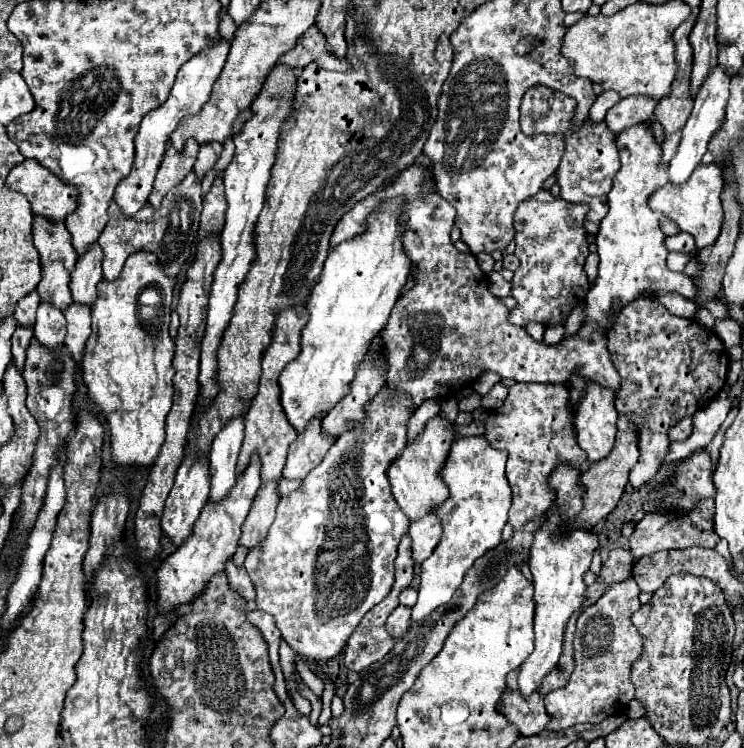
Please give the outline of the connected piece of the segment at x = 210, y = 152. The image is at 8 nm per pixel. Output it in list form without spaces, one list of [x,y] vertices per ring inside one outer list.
[[[202,144],[200,146],[198,160],[194,164],[194,170],[196,170],[198,178],[202,178],[210,168],[214,168],[220,152],[222,152],[222,144]]]

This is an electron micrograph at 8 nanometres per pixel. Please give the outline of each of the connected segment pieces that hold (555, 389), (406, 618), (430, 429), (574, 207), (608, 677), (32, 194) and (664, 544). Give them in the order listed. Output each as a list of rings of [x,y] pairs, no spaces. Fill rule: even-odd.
[[[518,382],[510,388],[510,394],[502,408],[492,410],[486,418],[486,440],[494,448],[508,452],[506,476],[512,488],[512,506],[508,522],[514,528],[524,526],[528,520],[542,516],[554,502],[556,492],[548,484],[548,476],[560,466],[570,464],[582,468],[588,458],[580,450],[574,438],[572,416],[568,416],[568,388],[564,384],[526,384]]]
[[[398,606],[386,620],[386,630],[394,638],[406,634],[408,626],[410,626],[410,608],[408,606]]]
[[[434,416],[432,420],[426,422],[424,430],[416,436],[416,440],[406,444],[400,456],[388,466],[388,480],[392,486],[392,494],[410,520],[418,520],[430,514],[432,506],[442,504],[448,498],[448,488],[444,486],[438,474],[446,462],[454,436],[456,436],[456,424],[440,416]]]
[[[540,190],[536,196],[532,196],[532,200],[520,204],[514,216],[514,254],[520,258],[520,266],[512,280],[512,296],[518,302],[508,316],[512,324],[526,326],[532,320],[542,324],[560,324],[584,298],[588,292],[584,260],[590,254],[584,230],[586,214],[586,204],[566,202],[558,196],[552,196],[550,190]]]
[[[626,578],[622,582],[616,582],[612,586],[606,588],[606,592],[602,594],[602,598],[592,604],[596,606],[590,614],[588,614],[588,608],[582,612],[582,616],[578,618],[578,624],[576,624],[576,634],[574,634],[574,650],[576,650],[576,668],[570,676],[570,682],[560,688],[560,690],[554,690],[550,694],[544,696],[544,704],[546,704],[546,710],[548,710],[548,716],[552,718],[548,722],[548,730],[566,730],[574,724],[584,724],[584,722],[600,722],[612,714],[620,714],[624,712],[624,708],[628,706],[630,700],[634,700],[634,684],[630,680],[630,668],[634,664],[634,660],[640,656],[642,652],[642,636],[640,632],[636,630],[636,626],[630,622],[632,614],[642,606],[638,596],[640,596],[640,588],[638,584],[634,582],[634,578]]]
[[[24,160],[6,178],[10,190],[22,192],[32,204],[32,212],[50,220],[64,220],[76,208],[78,190],[62,184],[48,168],[36,160]]]
[[[702,500],[700,508],[676,516],[676,514],[648,514],[642,518],[640,524],[636,524],[632,536],[630,536],[630,552],[632,552],[632,562],[640,560],[642,556],[660,552],[660,550],[670,550],[670,548],[690,548],[690,546],[702,546],[702,548],[714,548],[720,542],[720,538],[714,532],[714,500]]]

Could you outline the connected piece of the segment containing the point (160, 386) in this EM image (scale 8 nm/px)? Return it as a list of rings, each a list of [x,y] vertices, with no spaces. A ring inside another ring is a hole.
[[[140,250],[128,256],[116,280],[100,280],[96,304],[92,304],[92,334],[82,358],[84,382],[88,396],[104,412],[112,434],[112,458],[122,468],[152,464],[164,442],[166,414],[174,396],[174,340],[168,334],[174,286],[176,278],[168,278],[158,266],[158,256]],[[144,288],[154,288],[162,294],[160,314],[152,320],[142,320],[140,316],[138,296]]]

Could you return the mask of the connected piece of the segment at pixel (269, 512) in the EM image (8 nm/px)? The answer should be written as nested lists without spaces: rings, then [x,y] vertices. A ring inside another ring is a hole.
[[[276,480],[276,484],[262,484],[262,488],[256,492],[252,508],[242,524],[242,536],[240,536],[242,546],[254,548],[258,542],[266,538],[268,526],[274,520],[274,512],[280,500],[278,482],[280,480]]]

